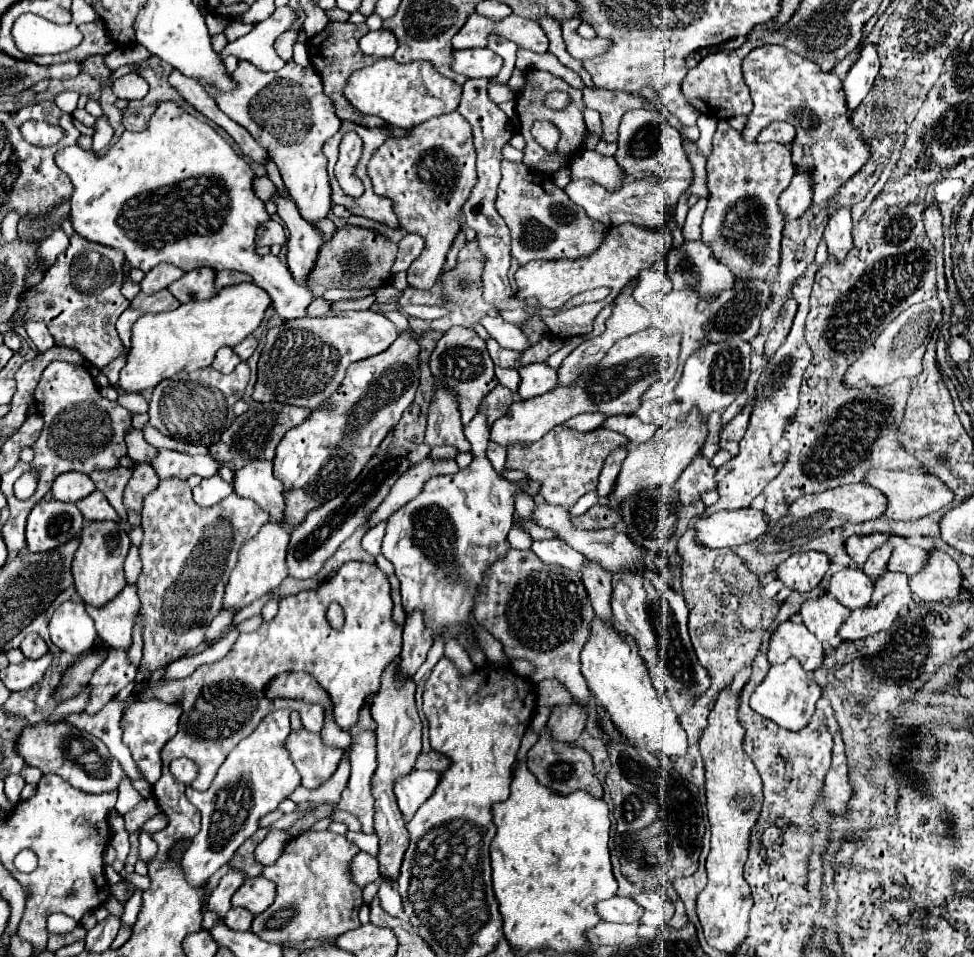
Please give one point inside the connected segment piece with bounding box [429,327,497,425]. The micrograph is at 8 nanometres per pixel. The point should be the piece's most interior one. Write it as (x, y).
(460, 360)

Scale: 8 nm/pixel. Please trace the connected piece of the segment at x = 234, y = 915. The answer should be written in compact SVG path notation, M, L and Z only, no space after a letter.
M231 907L225 915L225 925L233 931L247 931L251 927L251 921L253 921L253 913L241 907Z

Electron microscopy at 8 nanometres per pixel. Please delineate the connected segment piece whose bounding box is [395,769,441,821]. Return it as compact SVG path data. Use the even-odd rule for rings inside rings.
M419 769L397 779L395 797L405 821L409 821L417 813L417 809L433 795L433 791L439 785L439 779L441 779L439 773Z

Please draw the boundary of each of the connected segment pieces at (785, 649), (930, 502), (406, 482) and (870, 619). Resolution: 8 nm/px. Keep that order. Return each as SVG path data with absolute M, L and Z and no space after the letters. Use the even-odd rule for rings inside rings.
M785 621L771 635L767 657L771 665L785 663L787 659L795 657L801 661L805 671L813 673L815 669L823 667L825 651L817 637L813 637L813 633L809 633L809 629L803 623Z
M873 469L873 473L869 473L865 483L881 489L885 493L885 497L889 497L889 509L885 511L885 515L895 521L917 521L935 511L947 509L955 499L955 493L941 479L937 479L933 475L915 475L915 473L905 473L905 471Z
M423 459L419 465L415 465L413 469L409 469L391 489L389 497L383 501L383 505L378 507L371 515L371 525L375 527L377 523L389 519L395 511L399 511L401 507L405 507L411 499L415 499L425 481L435 477L435 475L447 475L447 473L457 473L459 471L457 463L451 461L431 461L431 459Z
M889 571L889 573L885 573L885 577L881 577L881 581L875 581L873 601L871 601L869 609L857 609L849 615L849 621L841 627L841 637L847 641L857 641L857 639L875 635L879 631L885 631L893 625L897 615L901 615L905 609L909 609L911 603L913 603L913 591L909 587L909 575Z

